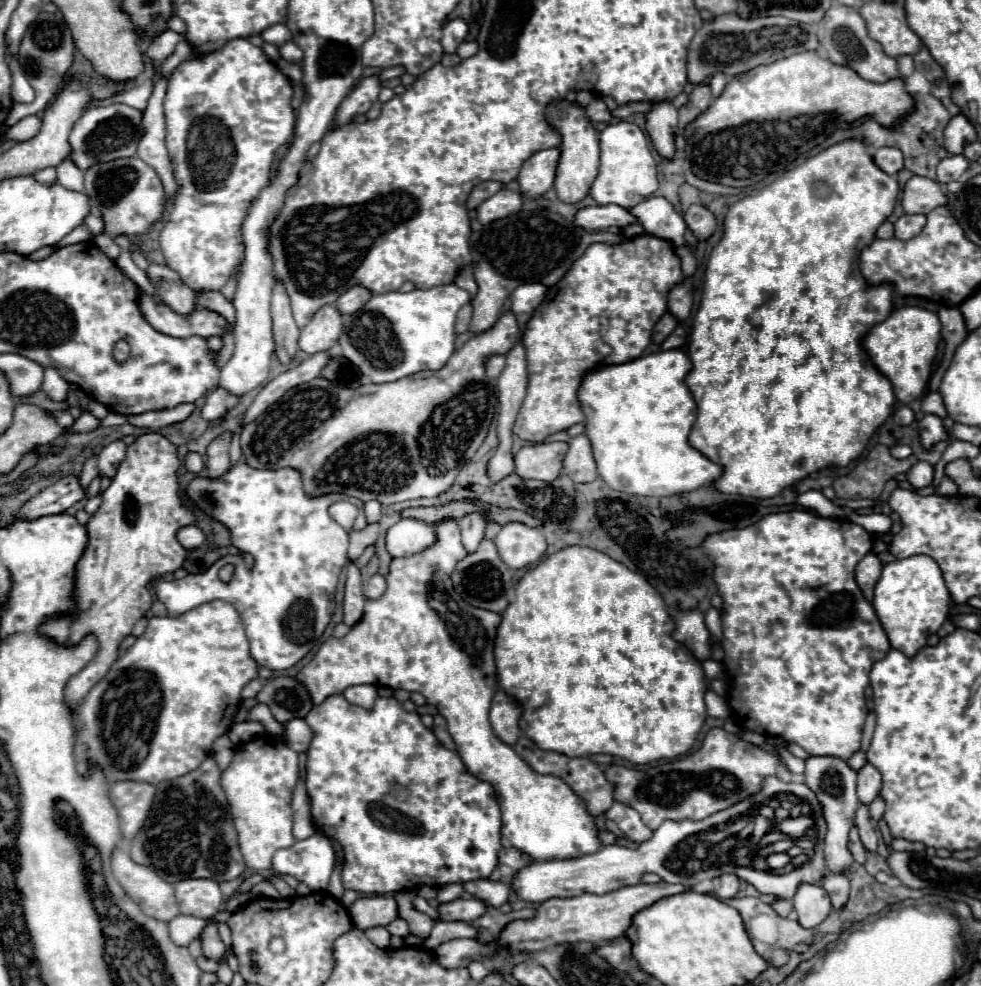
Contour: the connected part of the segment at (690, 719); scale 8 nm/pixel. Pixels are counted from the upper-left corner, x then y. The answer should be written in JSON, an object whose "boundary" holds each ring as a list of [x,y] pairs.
{"boundary":[[[569,546],[551,554],[549,558],[539,562],[537,568],[529,570],[519,580],[515,588],[515,598],[503,614],[495,644],[497,644],[495,660],[497,660],[499,684],[505,692],[509,692],[513,698],[517,698],[523,704],[523,716],[519,726],[539,748],[561,752],[565,756],[611,754],[611,756],[629,760],[631,764],[651,764],[657,760],[673,760],[681,754],[687,754],[693,748],[697,734],[707,718],[703,698],[709,684],[707,684],[701,660],[697,660],[681,642],[673,638],[673,620],[665,608],[661,594],[655,592],[655,588],[641,574],[631,572],[629,568],[625,568],[625,564],[613,560],[611,556],[599,550]]]}

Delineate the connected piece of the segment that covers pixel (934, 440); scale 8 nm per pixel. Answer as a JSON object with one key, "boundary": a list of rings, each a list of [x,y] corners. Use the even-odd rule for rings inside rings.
{"boundary":[[[925,414],[919,420],[919,436],[921,436],[921,444],[925,450],[931,450],[935,444],[949,440],[949,430],[945,428],[943,420],[935,414]]]}

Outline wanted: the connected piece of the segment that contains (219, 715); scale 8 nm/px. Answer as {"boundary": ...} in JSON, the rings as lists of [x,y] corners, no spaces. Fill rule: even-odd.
{"boundary":[[[221,600],[201,604],[193,608],[191,612],[177,616],[177,618],[151,618],[145,632],[135,640],[135,644],[113,664],[113,668],[107,672],[107,676],[91,688],[87,698],[83,700],[83,708],[75,714],[75,760],[77,760],[77,772],[81,776],[89,776],[91,766],[99,766],[105,774],[107,782],[119,782],[119,780],[135,780],[135,782],[147,782],[147,784],[159,784],[163,780],[179,778],[187,772],[193,772],[199,768],[199,764],[211,754],[211,746],[215,738],[225,734],[239,710],[241,704],[241,690],[247,682],[257,678],[257,662],[249,654],[249,642],[241,624],[241,618],[237,616],[237,610],[231,604],[225,604]]]}

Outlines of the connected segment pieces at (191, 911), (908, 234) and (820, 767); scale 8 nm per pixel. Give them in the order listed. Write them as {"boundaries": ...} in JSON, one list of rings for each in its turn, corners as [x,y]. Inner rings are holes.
{"boundaries":[[[[181,880],[175,884],[175,896],[181,914],[197,918],[213,918],[223,902],[221,888],[213,880]]],[[[903,214],[897,222],[895,222],[895,238],[899,240],[909,240],[913,236],[917,236],[923,226],[925,226],[927,218],[923,214],[919,216],[909,216],[909,214]]],[[[811,756],[805,760],[805,784],[815,790],[819,802],[823,804],[825,820],[827,820],[827,836],[825,836],[825,862],[827,870],[835,874],[847,874],[853,858],[847,850],[847,834],[853,824],[853,816],[857,810],[857,772],[851,770],[845,760],[833,758],[833,756]]]]}

